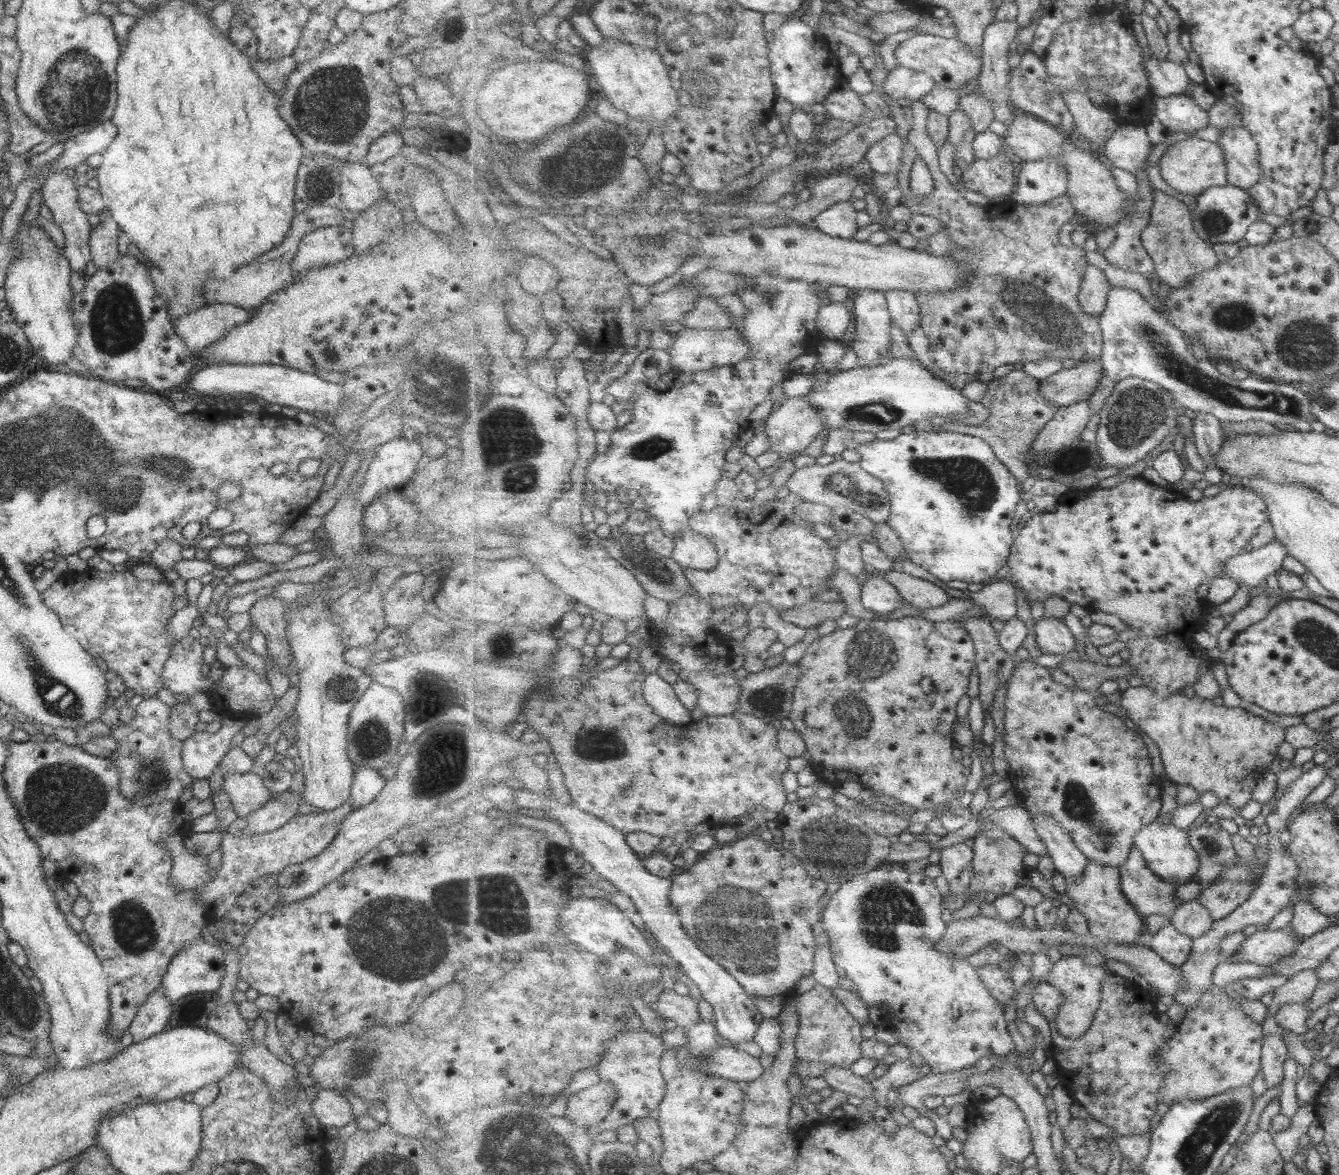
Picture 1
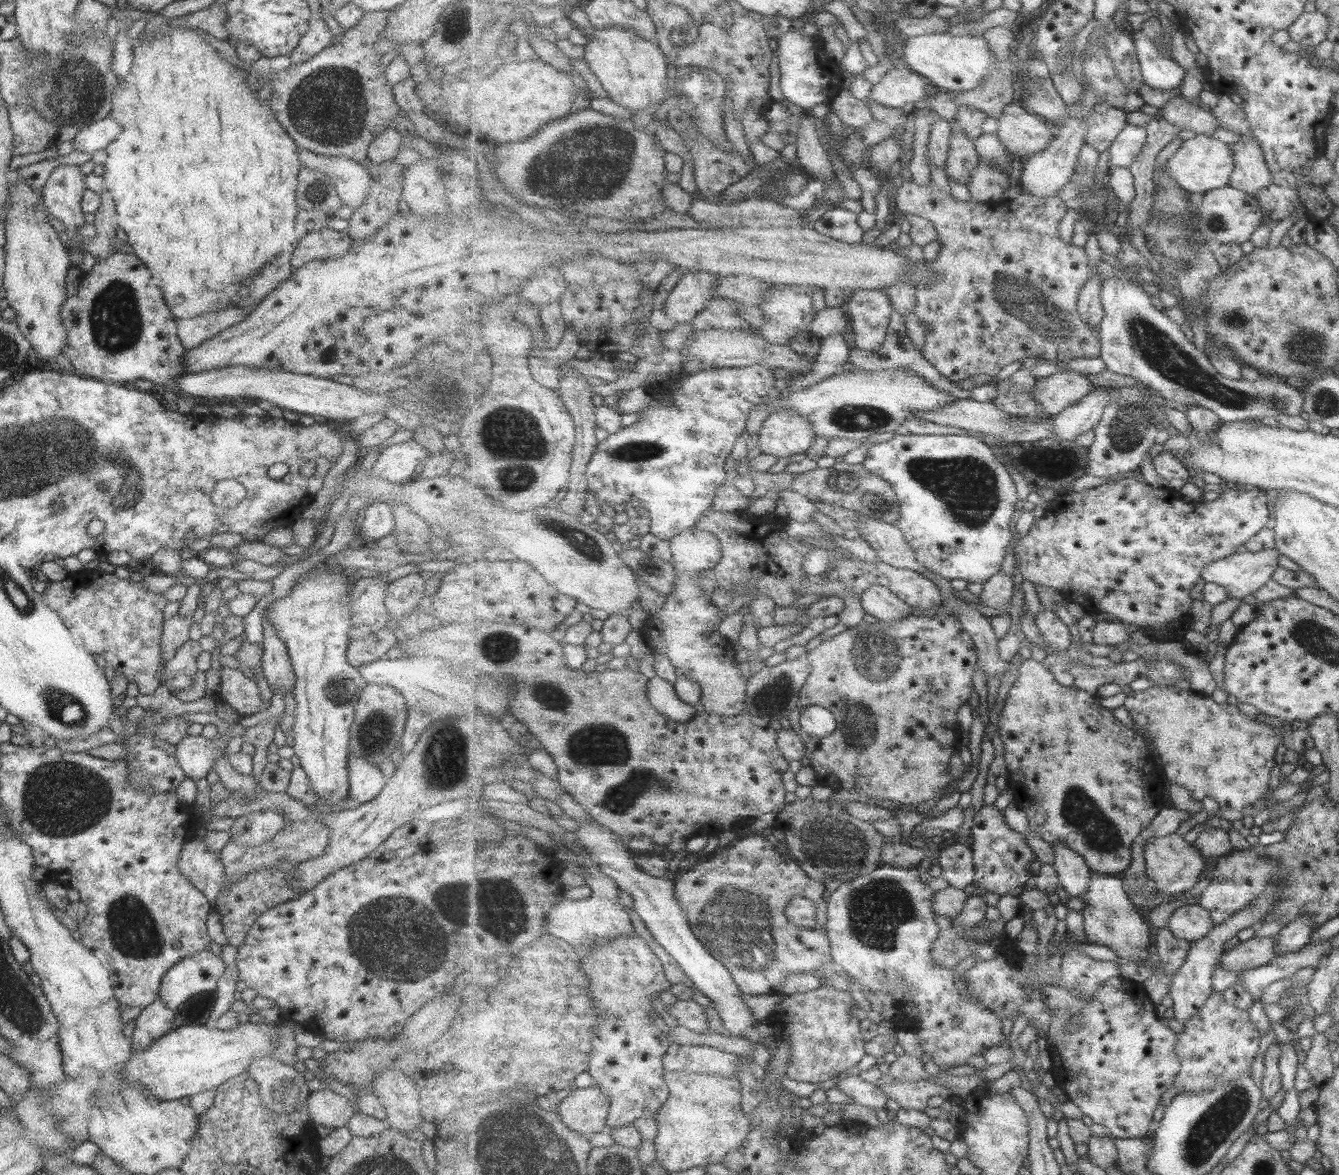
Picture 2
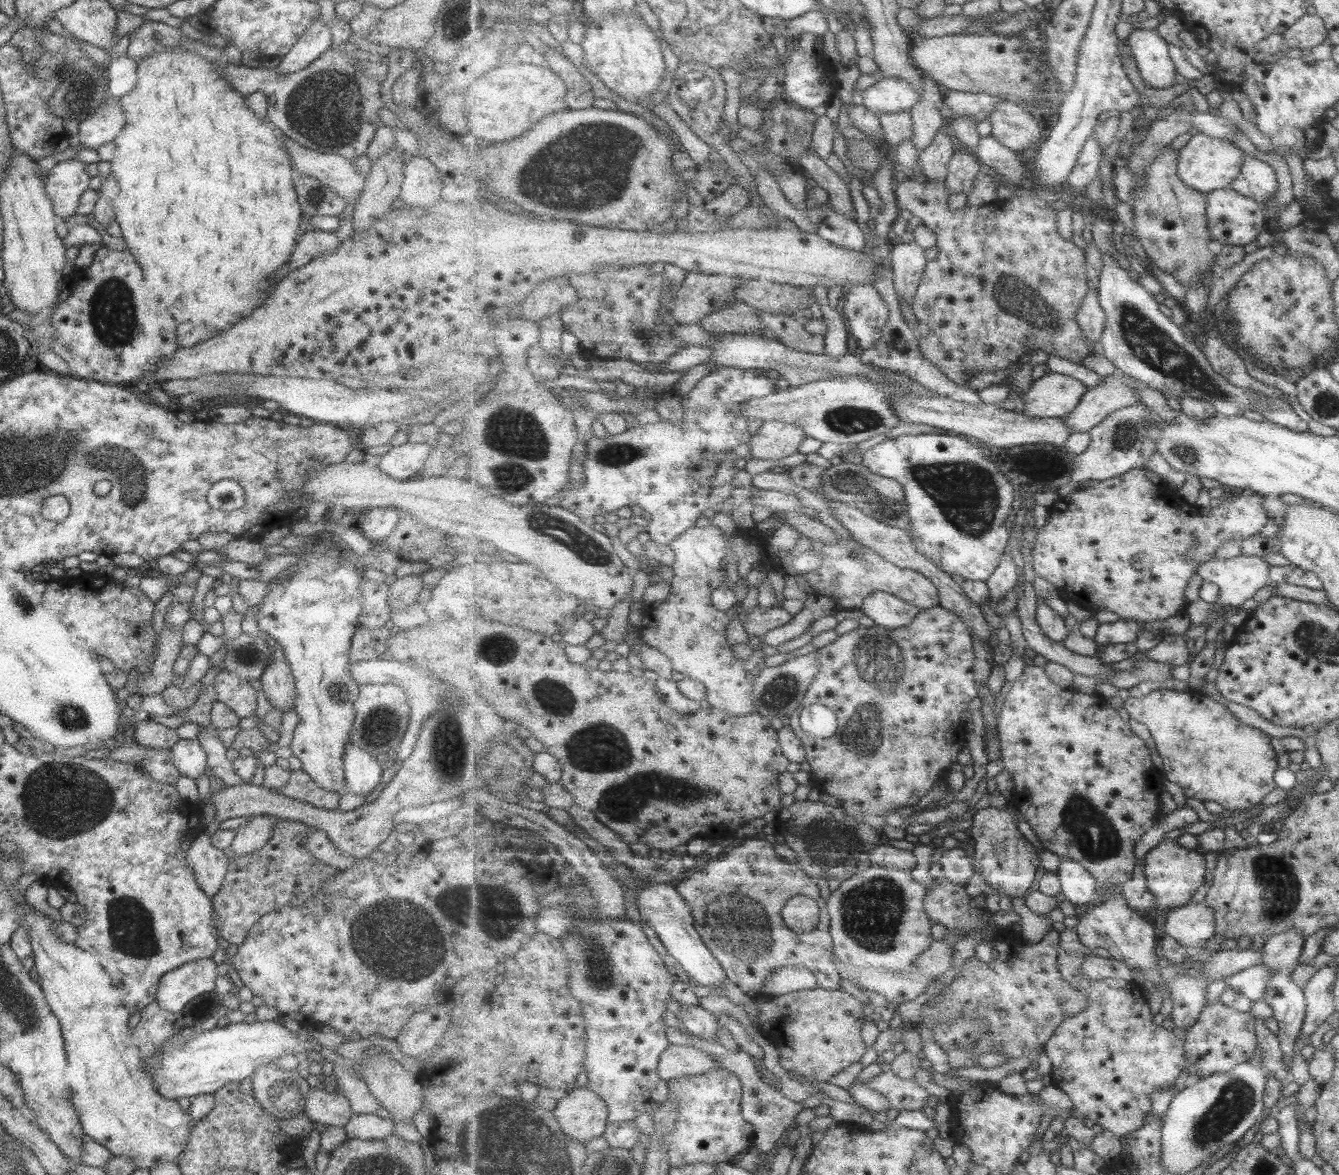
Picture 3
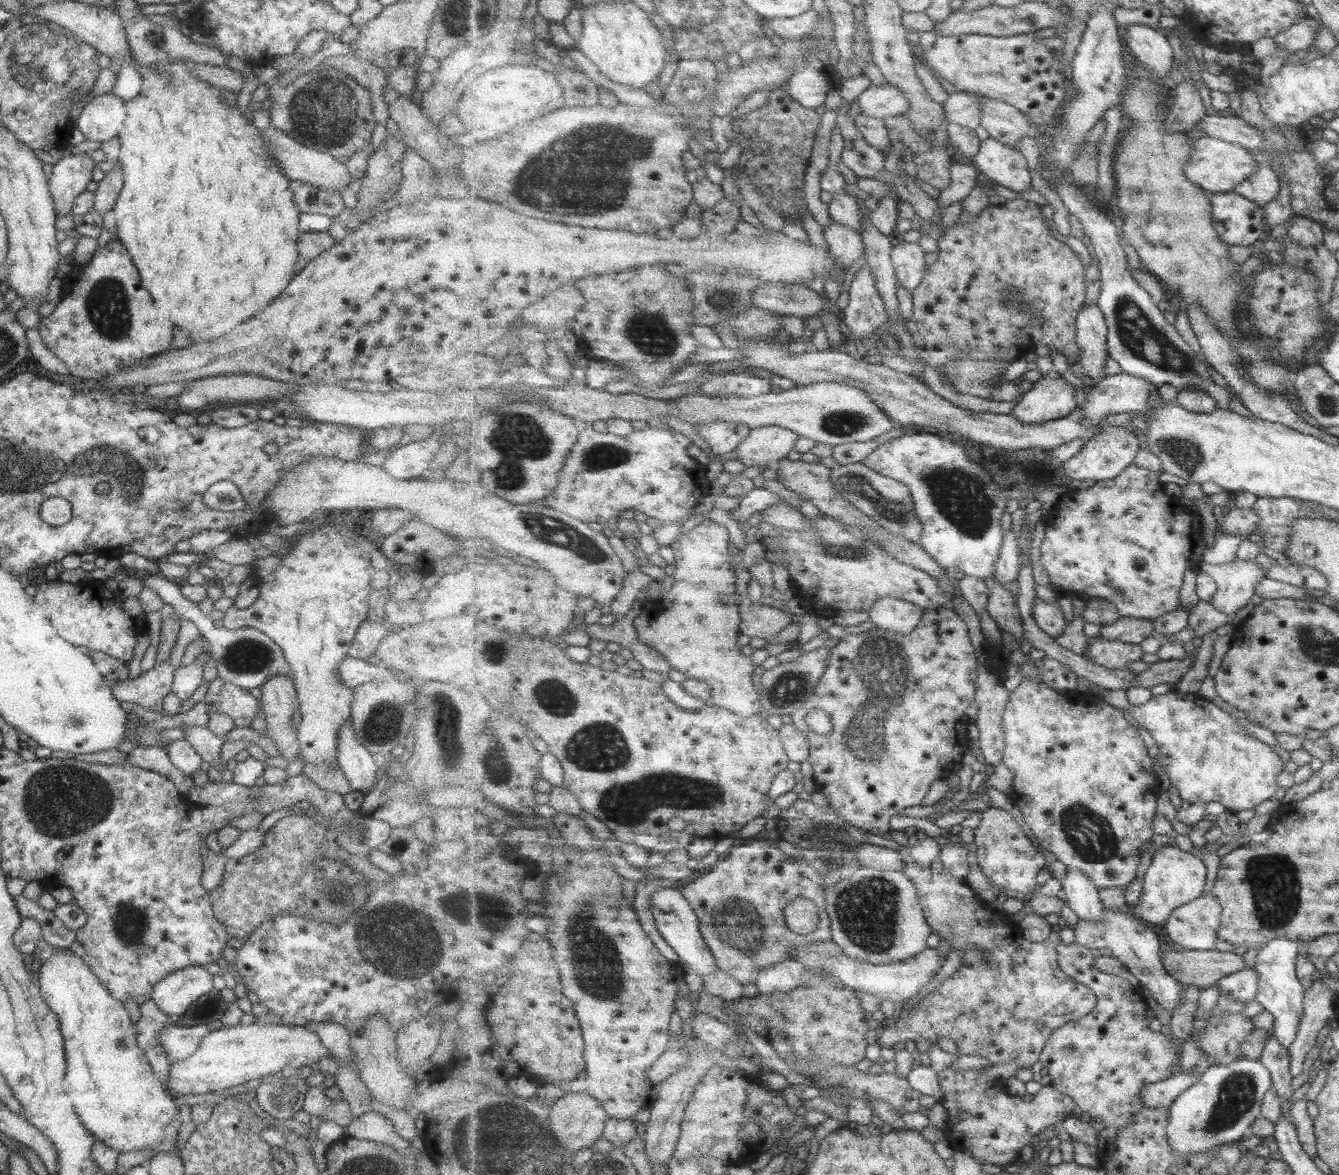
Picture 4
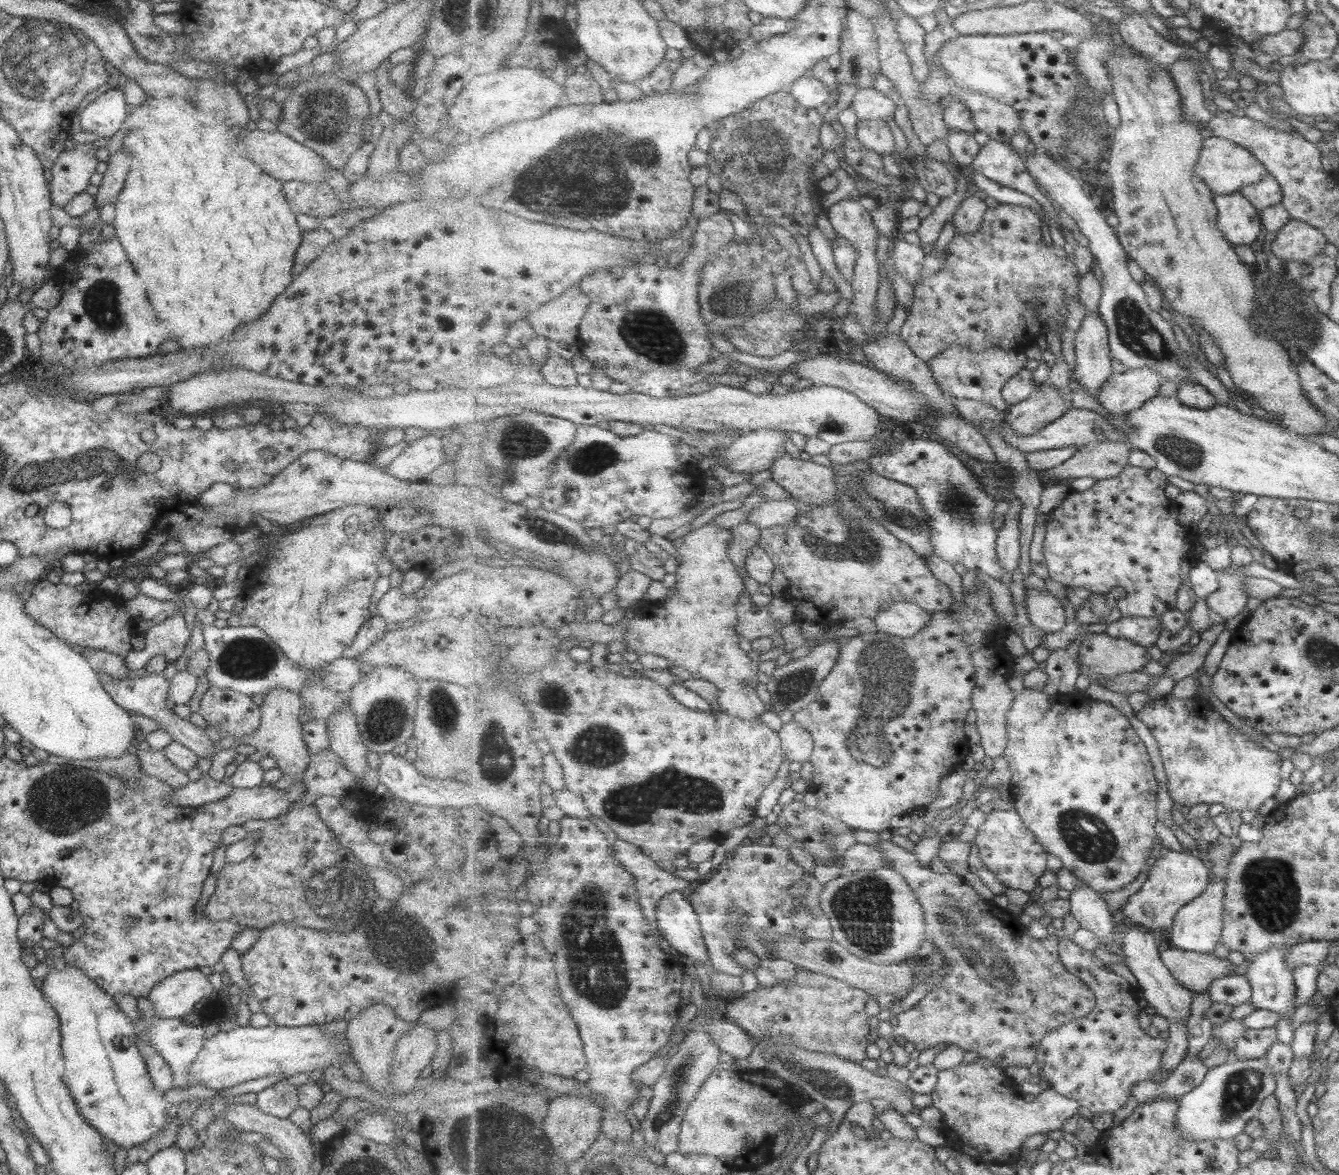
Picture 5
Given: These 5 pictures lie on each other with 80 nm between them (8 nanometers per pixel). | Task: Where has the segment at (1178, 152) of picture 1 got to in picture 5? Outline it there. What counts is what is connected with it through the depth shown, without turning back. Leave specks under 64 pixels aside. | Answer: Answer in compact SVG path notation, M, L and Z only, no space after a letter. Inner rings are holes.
M1217 136L1205 139L1194 169L1197 176L1200 176L1200 179L1203 179L1216 195L1237 193L1243 187L1258 184L1267 173L1261 161L1249 149L1235 144L1234 141L1217 138Z

